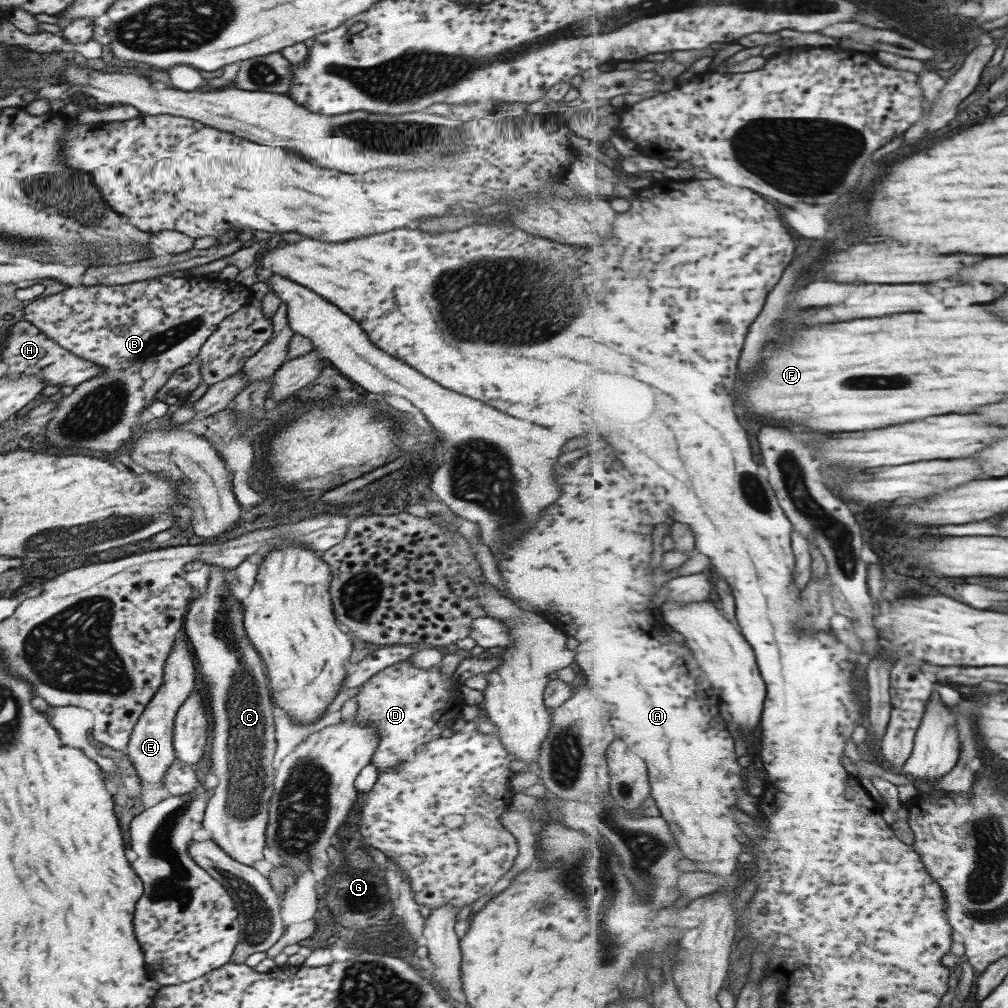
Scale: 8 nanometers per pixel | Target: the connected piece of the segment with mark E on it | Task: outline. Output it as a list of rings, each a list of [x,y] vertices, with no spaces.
[[[183,636],[179,642],[175,641],[172,644],[171,652],[167,655],[162,670],[161,684],[139,715],[127,741],[125,752],[141,782],[161,786],[165,770],[176,760],[172,749],[173,721],[177,709],[195,686],[195,667],[193,666],[195,661],[191,656],[191,648]]]

